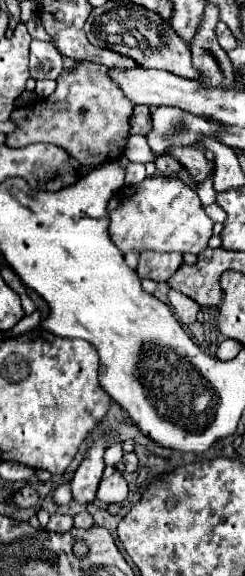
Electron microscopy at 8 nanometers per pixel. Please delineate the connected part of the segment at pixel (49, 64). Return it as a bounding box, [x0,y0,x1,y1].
[30,40,62,80]

